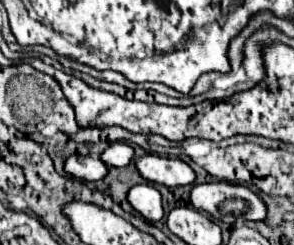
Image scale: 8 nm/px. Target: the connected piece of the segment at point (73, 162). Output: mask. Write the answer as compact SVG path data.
M71 155L65 159L65 173L81 181L99 181L105 177L107 167L105 163L101 163L101 159Z

